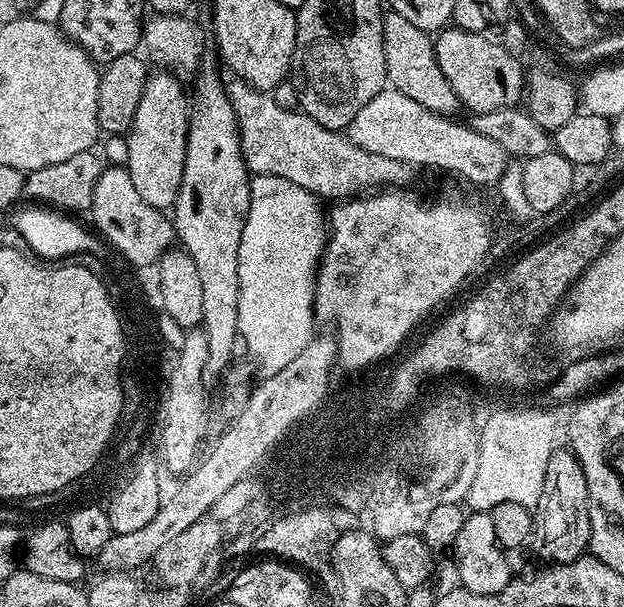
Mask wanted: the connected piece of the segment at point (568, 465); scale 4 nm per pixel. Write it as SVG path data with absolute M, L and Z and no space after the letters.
M554 448L547 463L547 475L543 479L543 495L539 495L537 508L532 510L534 549L545 563L566 565L586 556L589 547L589 500L587 499L587 479L583 467L568 448Z

